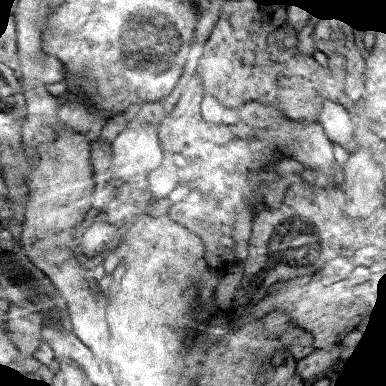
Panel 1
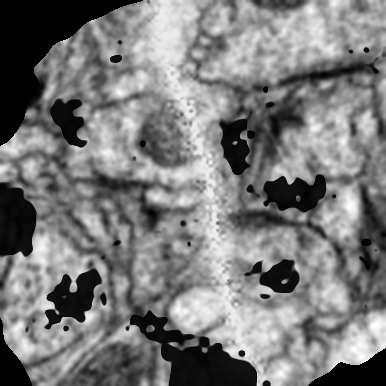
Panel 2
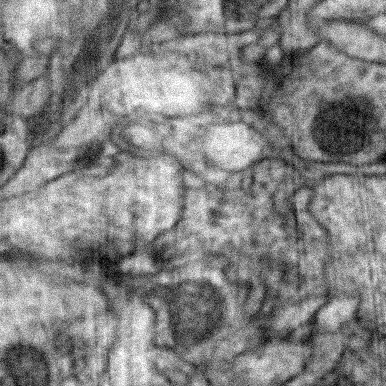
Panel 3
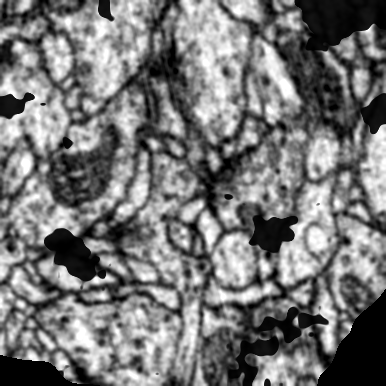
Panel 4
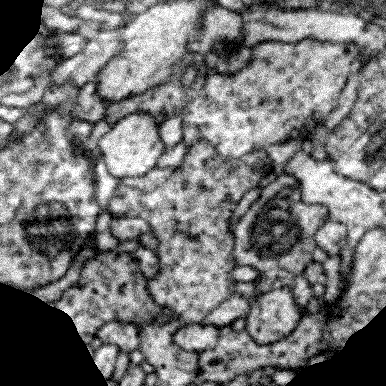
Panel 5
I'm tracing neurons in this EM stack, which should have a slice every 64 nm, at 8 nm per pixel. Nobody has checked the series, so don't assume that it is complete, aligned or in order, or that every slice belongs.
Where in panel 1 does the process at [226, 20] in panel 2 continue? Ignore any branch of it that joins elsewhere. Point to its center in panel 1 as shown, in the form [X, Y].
[301, 345]

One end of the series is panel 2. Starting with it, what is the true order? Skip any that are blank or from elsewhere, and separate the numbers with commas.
2, 4, 1, 3, 5

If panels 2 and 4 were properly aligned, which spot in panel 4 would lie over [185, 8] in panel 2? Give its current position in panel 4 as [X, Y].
[30, 82]

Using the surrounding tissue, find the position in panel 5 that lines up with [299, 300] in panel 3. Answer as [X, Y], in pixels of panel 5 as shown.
[212, 306]

